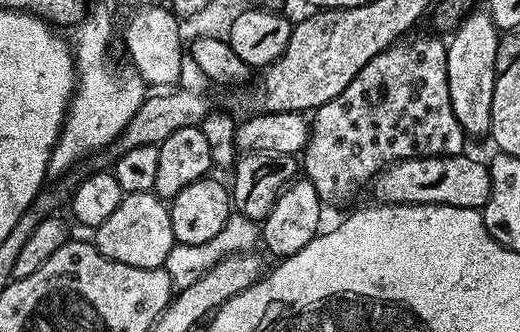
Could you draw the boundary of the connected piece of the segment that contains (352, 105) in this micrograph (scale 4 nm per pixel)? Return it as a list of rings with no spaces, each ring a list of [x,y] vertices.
[[[416,35],[401,38],[385,52],[370,58],[338,98],[311,113],[308,145],[302,153],[302,172],[317,190],[322,205],[346,203],[355,192],[363,188],[365,191],[382,169],[400,160],[415,156],[458,156],[465,151],[466,135],[455,118],[447,86],[445,41],[436,36]]]

